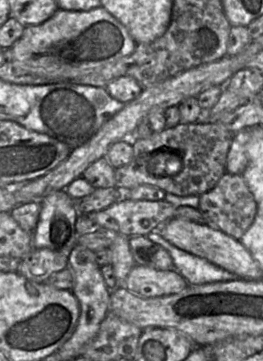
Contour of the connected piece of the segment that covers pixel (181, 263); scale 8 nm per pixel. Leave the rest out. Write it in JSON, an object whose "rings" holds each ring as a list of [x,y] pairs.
{"rings":[[[151,231],[146,237],[170,253],[173,260],[173,268],[186,279],[189,285],[238,279],[235,274],[214,265],[208,260],[177,248],[166,241],[158,232]]]}

